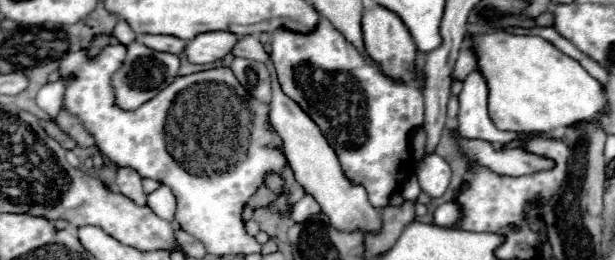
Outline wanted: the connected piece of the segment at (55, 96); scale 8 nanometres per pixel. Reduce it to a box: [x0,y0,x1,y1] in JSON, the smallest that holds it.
[36,78,68,118]

